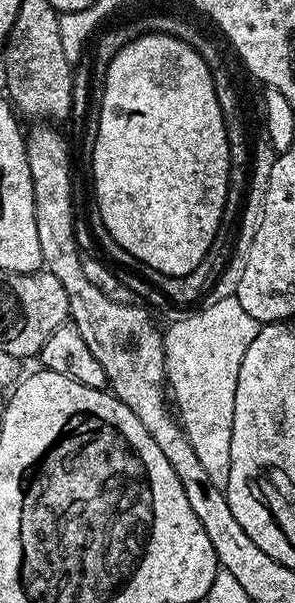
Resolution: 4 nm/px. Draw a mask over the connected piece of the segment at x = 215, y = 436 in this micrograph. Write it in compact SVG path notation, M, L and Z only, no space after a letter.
M235 298L206 305L202 312L185 316L164 329L165 374L172 399L175 404L177 399L181 407L179 416L189 433L191 446L195 446L195 454L203 462L203 470L207 470L215 486L224 489L231 470L231 426L239 366L243 354L247 354L247 346L255 342L259 325Z

